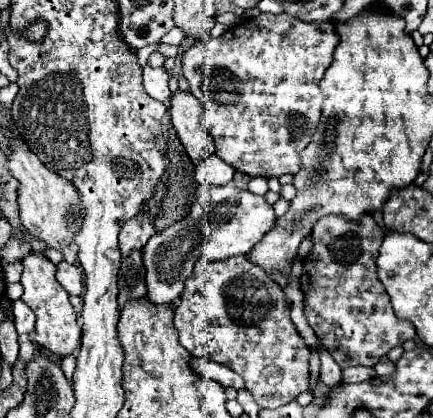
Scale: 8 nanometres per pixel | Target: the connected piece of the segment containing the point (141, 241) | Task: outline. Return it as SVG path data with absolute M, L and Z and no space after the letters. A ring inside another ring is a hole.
M135 215L133 219L129 219L119 233L119 251L123 257L127 257L127 253L141 249L149 237L155 235L155 227L153 227L153 217L145 217L145 215Z

